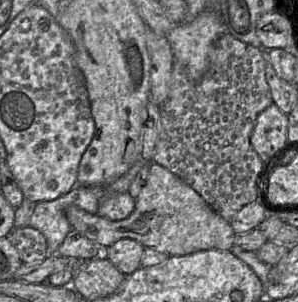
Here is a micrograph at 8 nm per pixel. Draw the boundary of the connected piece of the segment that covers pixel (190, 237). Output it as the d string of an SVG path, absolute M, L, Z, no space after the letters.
M150 162L147 182L135 199L134 211L127 218L113 221L77 206L69 206L65 215L71 228L101 248L107 248L120 239L131 238L144 247L154 248L169 256L183 256L203 250L230 250L236 236L230 223L181 178L156 162Z

